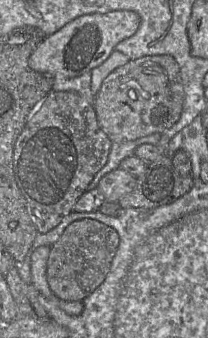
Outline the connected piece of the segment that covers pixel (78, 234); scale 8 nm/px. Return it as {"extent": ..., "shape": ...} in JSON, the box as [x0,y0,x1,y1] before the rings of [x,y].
{"extent":[46,218,119,301],"shape":[[[84,218],[69,224],[48,257],[46,275],[52,292],[65,301],[84,300],[105,280],[119,242],[118,232],[97,220]]]}

